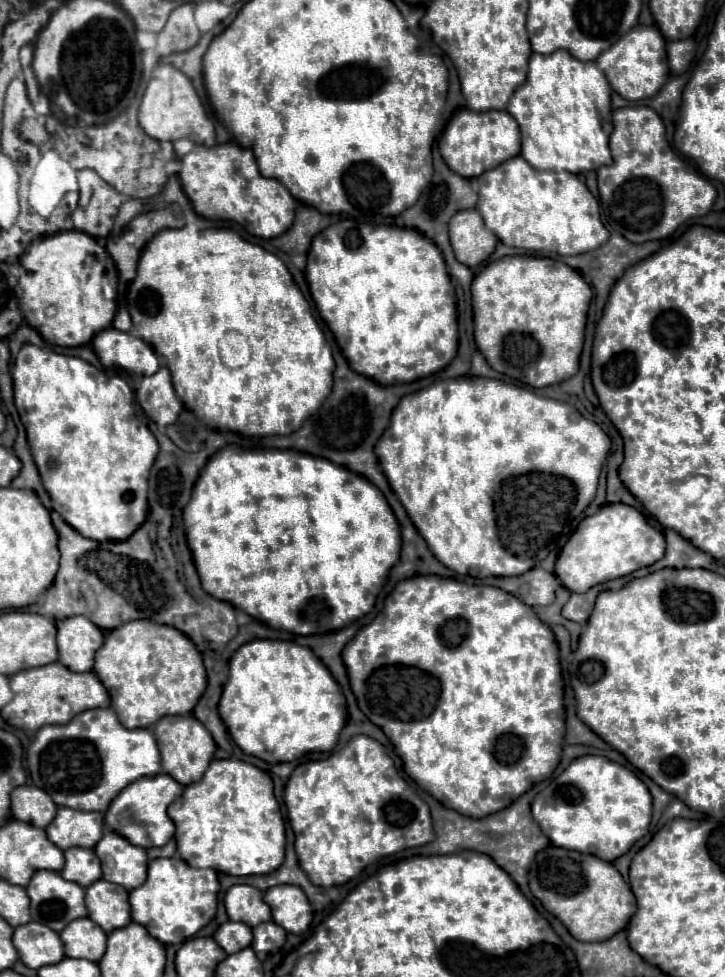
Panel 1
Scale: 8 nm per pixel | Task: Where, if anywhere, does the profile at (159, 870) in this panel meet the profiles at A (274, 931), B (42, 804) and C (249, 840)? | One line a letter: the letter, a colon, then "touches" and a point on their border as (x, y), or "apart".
A: apart
B: apart
C: touches (195, 867)

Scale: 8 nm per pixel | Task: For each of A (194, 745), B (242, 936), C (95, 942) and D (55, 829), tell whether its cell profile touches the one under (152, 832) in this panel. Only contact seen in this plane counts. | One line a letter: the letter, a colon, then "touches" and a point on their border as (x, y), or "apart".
A: touches (173, 778)
B: apart
C: apart
D: touches (103, 820)

